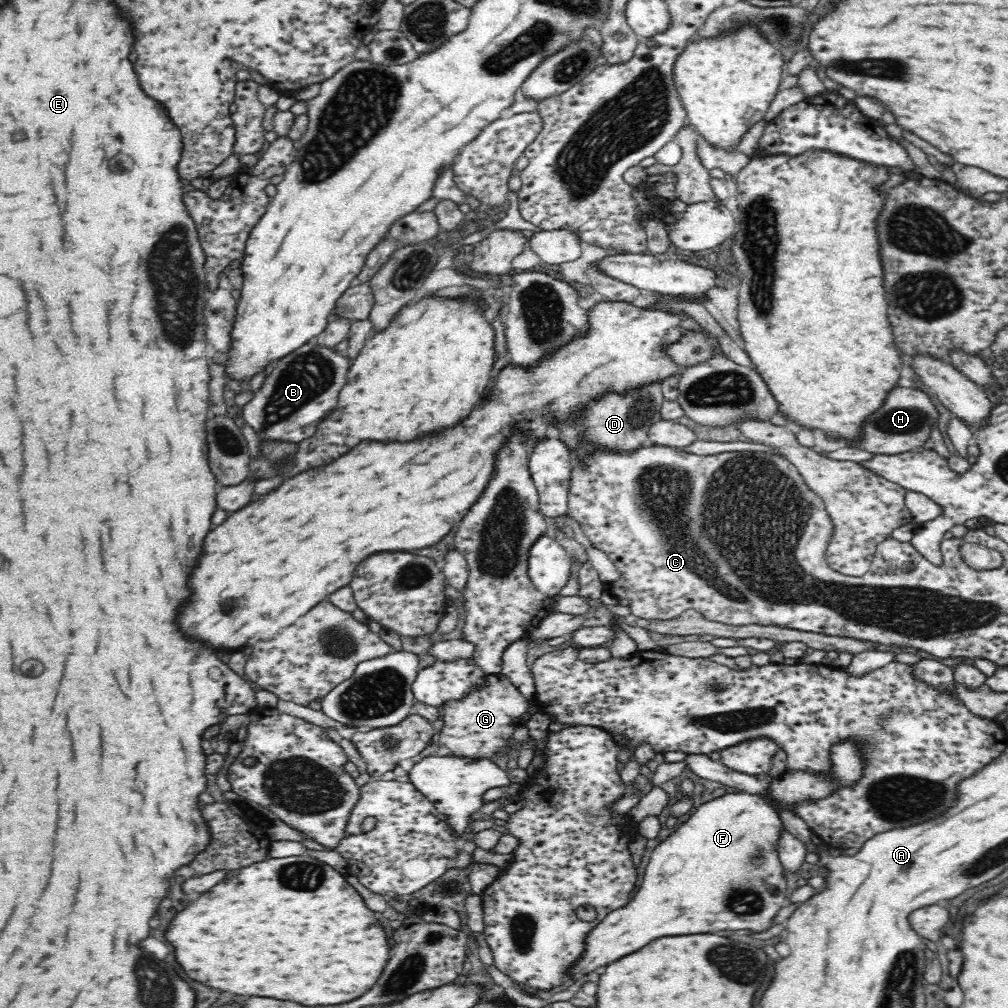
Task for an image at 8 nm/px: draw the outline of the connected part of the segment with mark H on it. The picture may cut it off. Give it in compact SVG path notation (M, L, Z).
M912 386L894 387L882 402L882 406L866 417L860 426L860 438L847 440L847 438L830 438L838 442L844 442L848 447L858 448L868 453L876 454L902 454L908 451L916 451L926 445L929 448L930 426L938 422L938 412L924 393Z

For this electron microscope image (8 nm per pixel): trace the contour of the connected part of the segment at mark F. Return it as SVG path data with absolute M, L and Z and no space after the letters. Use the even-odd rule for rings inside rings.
M730 793L702 803L686 822L672 830L672 834L654 849L634 898L626 906L609 912L586 934L582 956L566 970L566 977L572 982L574 974L583 976L594 970L601 971L608 963L632 954L662 936L712 934L718 930L762 932L770 928L772 918L788 902L786 871L779 864L777 852L782 830L785 828L777 810L764 797Z

